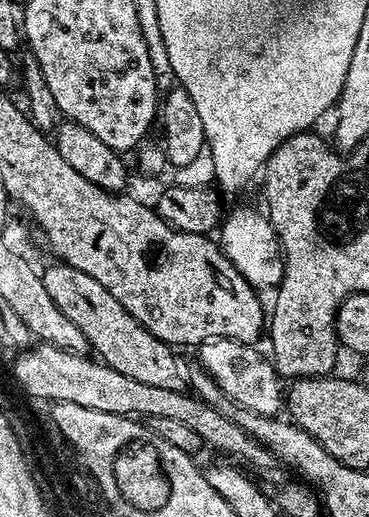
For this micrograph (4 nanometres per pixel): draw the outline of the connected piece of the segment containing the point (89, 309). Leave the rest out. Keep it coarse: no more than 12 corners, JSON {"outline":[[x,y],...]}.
{"outline":[[52,262],[54,306],[118,374],[185,391],[173,345],[90,274]]}

